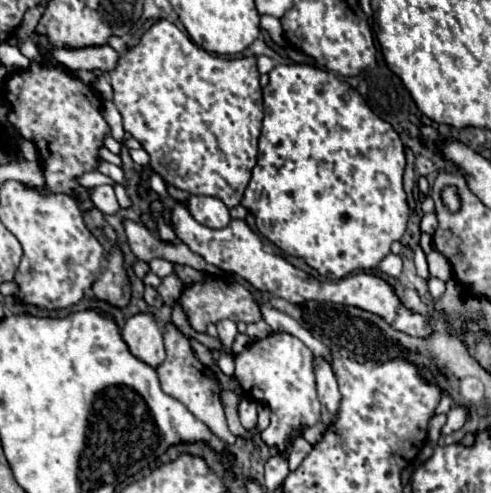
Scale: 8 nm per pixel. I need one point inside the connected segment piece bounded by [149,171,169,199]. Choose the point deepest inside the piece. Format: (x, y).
(156, 183)

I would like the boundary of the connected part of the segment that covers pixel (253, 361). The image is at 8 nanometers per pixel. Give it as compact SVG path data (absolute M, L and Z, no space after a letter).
M271 333L235 355L235 379L247 397L265 403L271 409L287 405L289 433L301 431L305 425L313 425L321 417L313 377L313 353L303 341L289 333Z

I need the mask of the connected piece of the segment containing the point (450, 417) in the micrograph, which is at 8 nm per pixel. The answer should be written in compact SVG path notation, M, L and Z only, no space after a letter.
M459 405L459 407L453 407L449 413L447 413L447 423L443 427L443 435L449 435L451 431L457 431L465 425L465 421L469 419L469 409Z

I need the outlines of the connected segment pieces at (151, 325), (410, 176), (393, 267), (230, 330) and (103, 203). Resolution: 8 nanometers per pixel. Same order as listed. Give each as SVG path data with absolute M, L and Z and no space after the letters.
M135 313L123 325L123 339L131 353L151 367L157 367L165 359L163 335L151 313Z
M405 147L405 155L407 157L407 171L405 171L405 179L403 179L403 185L405 185L405 191L409 195L409 205L413 205L413 185L415 185L415 173L414 173L414 155L410 149Z
M389 253L385 257L385 261L379 263L379 271L385 273L385 275L389 275L389 277L393 277L393 279L397 279L401 275L401 257Z
M221 319L221 321L217 321L217 331L219 331L219 339L223 343L223 353L227 353L231 349L235 335L237 335L237 327L235 327L233 321Z
M101 185L101 187L93 187L89 191L89 199L95 205L95 209L99 209L103 215L115 215L119 213L119 203L115 199L113 187L111 185Z

